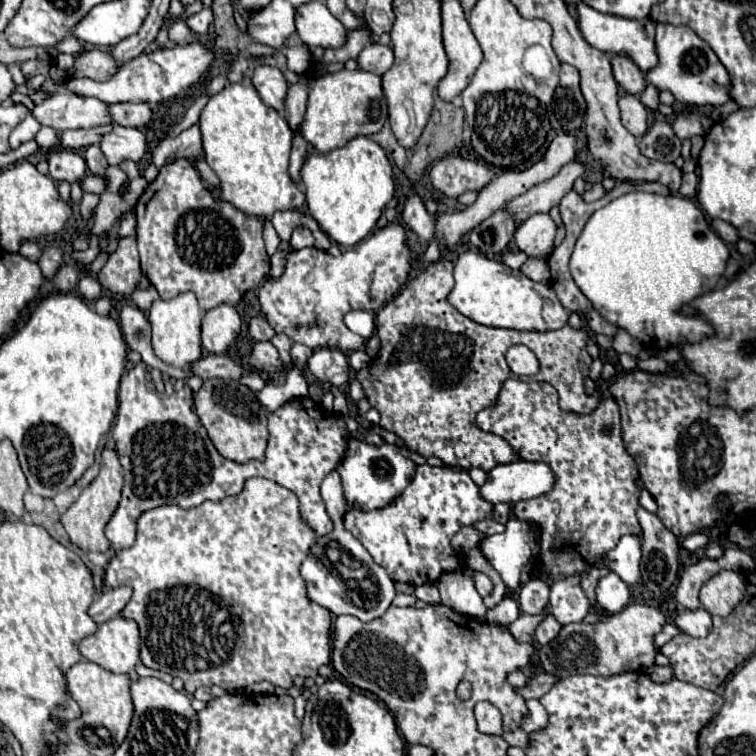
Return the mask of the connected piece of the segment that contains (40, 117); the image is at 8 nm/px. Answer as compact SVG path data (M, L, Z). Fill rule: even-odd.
M60 83L58 91L50 93L40 105L34 105L32 115L40 125L48 125L56 131L78 127L88 129L104 125L104 121L110 121L104 101L96 97L78 95L70 91L64 83Z

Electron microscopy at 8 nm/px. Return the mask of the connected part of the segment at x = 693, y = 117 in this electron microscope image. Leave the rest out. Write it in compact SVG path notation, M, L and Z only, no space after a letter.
M682 113L674 119L672 127L680 139L690 139L694 135L706 135L710 131L712 117L700 113Z

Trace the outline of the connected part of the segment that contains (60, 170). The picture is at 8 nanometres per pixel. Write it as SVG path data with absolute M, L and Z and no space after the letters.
M68 149L50 153L48 165L50 165L50 177L52 179L68 181L68 183L80 181L84 177L84 171L86 171L84 157L80 157L74 151L68 151Z

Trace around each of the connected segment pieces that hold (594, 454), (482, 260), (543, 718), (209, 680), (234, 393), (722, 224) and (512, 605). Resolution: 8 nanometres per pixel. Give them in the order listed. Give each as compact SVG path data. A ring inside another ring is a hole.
M508 379L502 385L498 405L482 409L476 415L476 425L486 431L502 437L510 443L512 451L520 455L524 461L540 461L546 463L554 473L554 487L552 491L528 499L518 501L512 507L512 515L518 521L528 521L540 527L540 557L536 561L540 563L540 579L544 579L548 585L556 583L556 579L566 579L572 575L582 577L582 591L590 601L592 611L584 617L584 623L598 623L602 619L602 609L596 601L596 583L606 573L610 573L606 567L600 565L604 555L616 547L622 535L638 535L642 537L642 527L636 519L636 509L640 507L640 487L638 487L638 467L632 455L626 451L622 443L622 431L620 431L620 413L618 405L612 397L602 401L590 415L582 413L570 413L562 411L558 405L558 391L544 381L520 381L520 379ZM610 425L610 435L602 433L602 427Z
M464 251L454 263L454 279L456 285L448 293L448 301L460 313L480 325L518 331L550 331L568 323L568 311L562 307L560 299L548 283L536 283L522 275L522 271L510 269L502 261Z
M530 699L526 701L526 707L528 707L528 713L524 715L524 721L522 721L522 729L524 731L532 731L532 729L542 729L548 721L548 713L546 709L540 705L538 699Z
M252 477L246 481L244 491L238 497L226 497L220 503L204 501L204 505L198 505L194 509L180 509L178 505L162 505L162 507L144 511L136 521L134 545L118 551L110 559L110 563L106 567L104 583L112 589L122 587L122 585L132 587L132 597L128 601L128 605L122 609L122 617L136 621L140 627L142 663L150 669L160 669L172 677L180 677L184 681L184 689L188 693L194 693L200 685L208 685L208 687L220 685L224 689L230 689L230 687L244 689L258 681L268 681L276 687L290 689L294 685L294 677L300 677L300 679L312 677L314 679L314 675L318 675L318 667L330 663L330 623L332 623L330 611L306 597L304 579L300 577L300 563L304 561L306 551L312 545L314 545L314 531L308 529L308 525L304 525L304 521L300 519L296 495L270 479Z
M208 379L202 383L200 391L194 393L194 407L202 425L208 431L210 441L222 457L236 463L264 459L264 449L268 443L266 411L256 399L254 391L250 391L246 385L224 379Z
M712 219L712 229L728 243L736 243L738 241L738 233L732 225L728 225L726 221L720 221L720 219Z
M504 597L496 607L486 611L482 621L488 621L488 623L512 623L512 621L516 621L518 615L520 615L518 603L514 599L510 599L510 597Z

